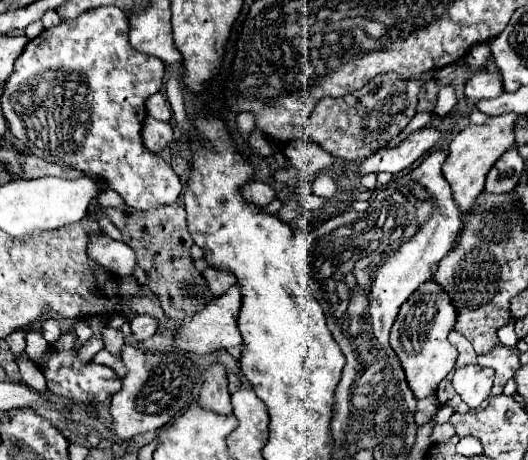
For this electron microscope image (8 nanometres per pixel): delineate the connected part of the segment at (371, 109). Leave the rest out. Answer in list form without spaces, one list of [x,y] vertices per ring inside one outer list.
[[[381,73],[355,93],[343,97],[323,97],[307,121],[307,135],[321,149],[335,157],[365,159],[387,147],[409,125],[417,113],[417,103],[417,81],[403,79],[397,73]]]

